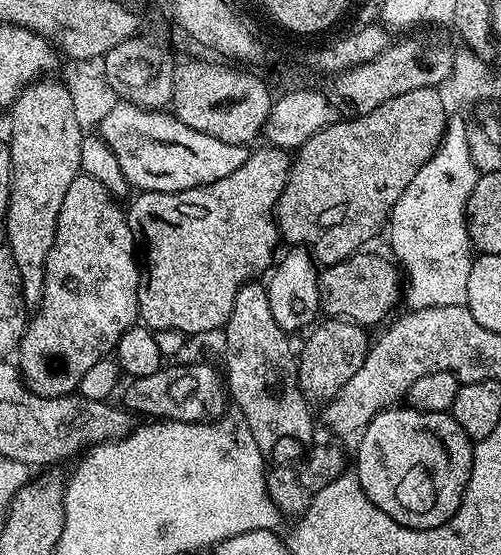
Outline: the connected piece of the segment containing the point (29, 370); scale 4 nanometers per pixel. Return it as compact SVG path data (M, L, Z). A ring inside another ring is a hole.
M83 172L78 173L76 180L72 180L68 192L64 196L64 204L60 204L60 216L56 224L56 240L52 244L52 252L48 252L48 264L44 272L44 288L42 289L42 303L36 308L38 314L29 319L26 324L26 331L22 337L22 343L19 344L16 351L16 365L20 371L21 377L31 390L35 390L40 396L45 398L59 398L65 394L72 394L77 391L84 372L96 364L96 360L107 357L117 347L120 336L128 332L130 326L139 321L138 317L138 280L140 277L140 266L136 261L136 243L134 233L126 219L126 210L121 206L119 199L108 192L108 188L100 182L99 179L93 179L92 176Z

